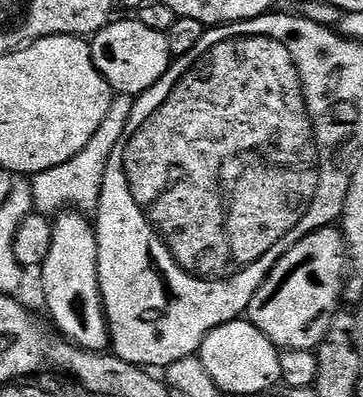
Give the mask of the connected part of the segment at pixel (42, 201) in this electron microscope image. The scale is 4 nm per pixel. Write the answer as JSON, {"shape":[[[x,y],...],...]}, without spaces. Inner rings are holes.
{"shape":[[[115,95],[109,105],[109,113],[105,121],[101,121],[97,133],[89,140],[89,145],[77,153],[65,165],[57,165],[57,169],[45,169],[45,173],[37,173],[30,180],[33,189],[35,211],[40,215],[54,217],[65,211],[78,211],[80,213],[94,212],[99,205],[101,189],[105,181],[105,169],[113,149],[117,149],[117,141],[125,133],[125,125],[129,125],[129,117],[133,113],[135,99],[130,95]]]}

